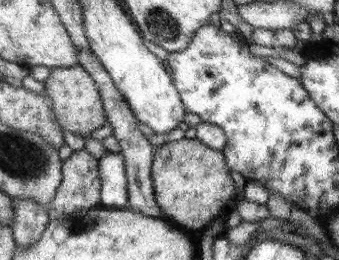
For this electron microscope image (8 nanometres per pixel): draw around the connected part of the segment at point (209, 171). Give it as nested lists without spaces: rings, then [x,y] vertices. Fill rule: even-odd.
[[[196,139],[176,140],[156,147],[151,179],[161,211],[173,224],[187,231],[203,230],[239,198],[224,154]]]

